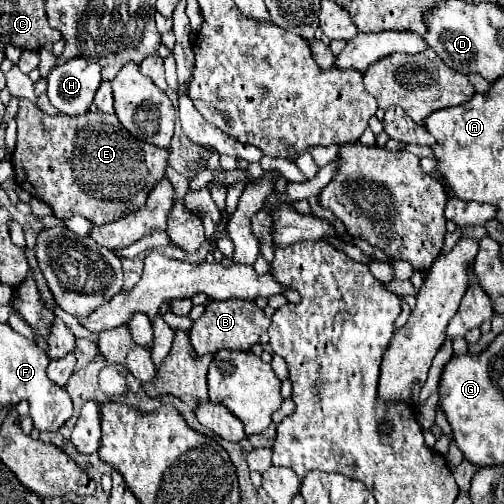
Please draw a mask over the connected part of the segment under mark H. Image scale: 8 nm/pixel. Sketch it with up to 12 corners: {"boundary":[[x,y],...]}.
{"boundary":[[76,57],[48,75],[60,113],[90,109],[100,65]]}

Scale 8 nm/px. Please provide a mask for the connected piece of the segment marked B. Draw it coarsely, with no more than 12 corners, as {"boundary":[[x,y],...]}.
{"boundary":[[206,299],[196,355],[250,349],[270,327],[250,299]]}

